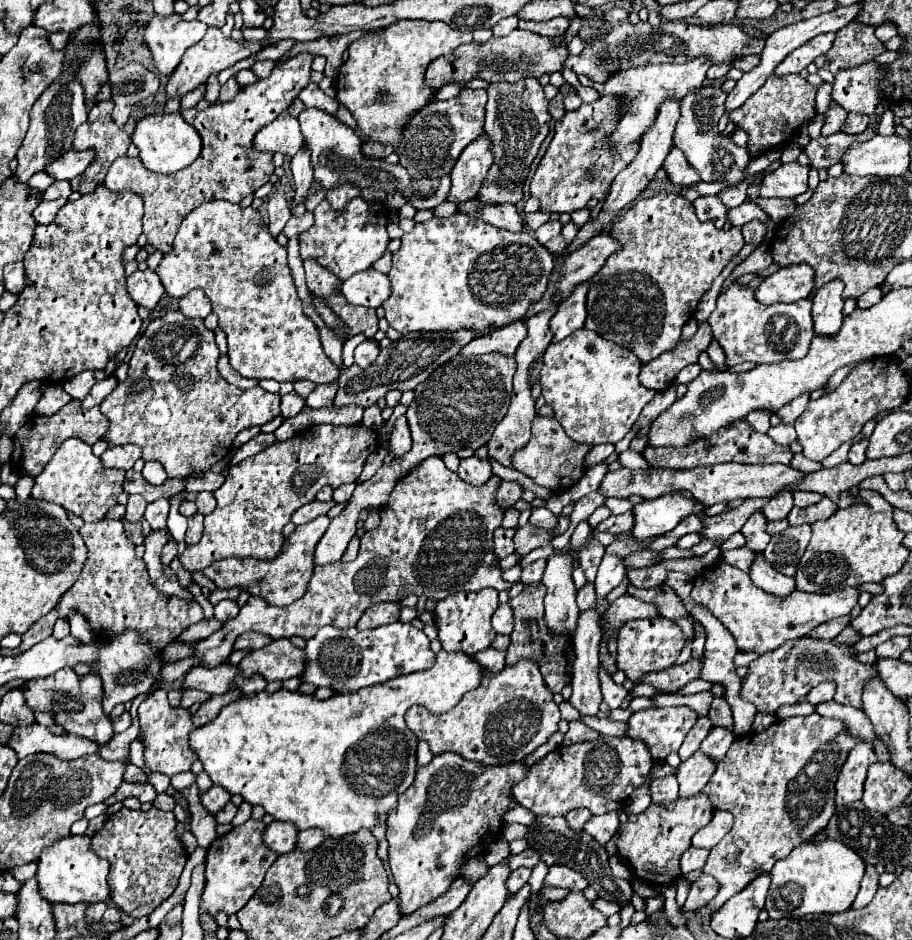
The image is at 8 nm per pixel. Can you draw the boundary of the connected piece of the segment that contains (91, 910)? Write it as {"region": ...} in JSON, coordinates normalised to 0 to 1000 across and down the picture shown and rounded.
{"region":[[[114,960],[99,962],[99,964],[96,964],[96,970],[94,970],[94,977],[96,977],[99,981],[110,981],[114,968],[116,968],[116,962],[114,962]]]}

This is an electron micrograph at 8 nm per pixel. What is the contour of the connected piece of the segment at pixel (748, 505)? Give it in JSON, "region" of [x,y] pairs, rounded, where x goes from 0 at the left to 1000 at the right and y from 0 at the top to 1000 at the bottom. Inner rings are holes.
{"region":[[[820,530],[816,532],[809,540],[803,540],[794,547],[787,547],[787,549],[781,549],[776,551],[772,545],[765,547],[765,551],[774,557],[774,564],[770,566],[772,572],[792,572],[792,574],[798,574],[803,568],[811,566],[814,560],[818,557],[818,553],[838,540],[838,536],[842,534],[844,530]]]}

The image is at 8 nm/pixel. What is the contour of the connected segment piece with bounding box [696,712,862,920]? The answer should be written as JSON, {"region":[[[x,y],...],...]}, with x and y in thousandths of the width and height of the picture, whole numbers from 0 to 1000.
{"region":[[[895,757],[888,762],[871,762],[862,766],[851,766],[844,774],[827,781],[816,781],[805,787],[800,794],[798,802],[787,811],[785,821],[776,830],[770,843],[774,843],[781,851],[783,857],[789,862],[798,862],[805,866],[805,879],[803,883],[787,896],[776,911],[776,917],[772,921],[772,928],[783,932],[787,938],[787,951],[763,972],[774,979],[783,970],[792,966],[792,962],[814,949],[829,932],[842,930],[846,926],[849,917],[857,911],[862,911],[868,902],[877,900],[879,896],[886,896],[893,891],[897,885],[906,881],[906,874],[914,866],[914,834],[917,828],[932,802],[932,798],[945,789],[943,785],[934,783],[921,766],[912,764],[901,764]]]}

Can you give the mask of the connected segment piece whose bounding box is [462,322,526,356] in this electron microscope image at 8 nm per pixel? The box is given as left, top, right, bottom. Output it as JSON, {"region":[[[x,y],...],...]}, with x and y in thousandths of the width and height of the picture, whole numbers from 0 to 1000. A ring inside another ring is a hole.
{"region":[[[564,343],[557,345],[548,351],[544,351],[539,357],[529,357],[520,364],[515,364],[513,368],[509,368],[507,377],[533,377],[533,374],[548,374],[555,379],[564,379],[566,370],[570,368],[570,364],[577,360],[577,345],[575,343]]]}

